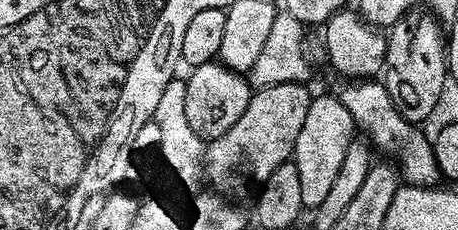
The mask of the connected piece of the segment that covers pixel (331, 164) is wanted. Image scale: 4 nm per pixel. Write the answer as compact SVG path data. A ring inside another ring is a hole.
M315 94L308 105L308 113L304 116L300 137L296 137L292 156L292 162L300 172L300 201L303 208L312 209L316 205L323 204L324 197L331 191L331 186L339 175L344 153L347 152L348 145L354 138L356 138L356 128L352 121L352 113L344 109L337 94Z

